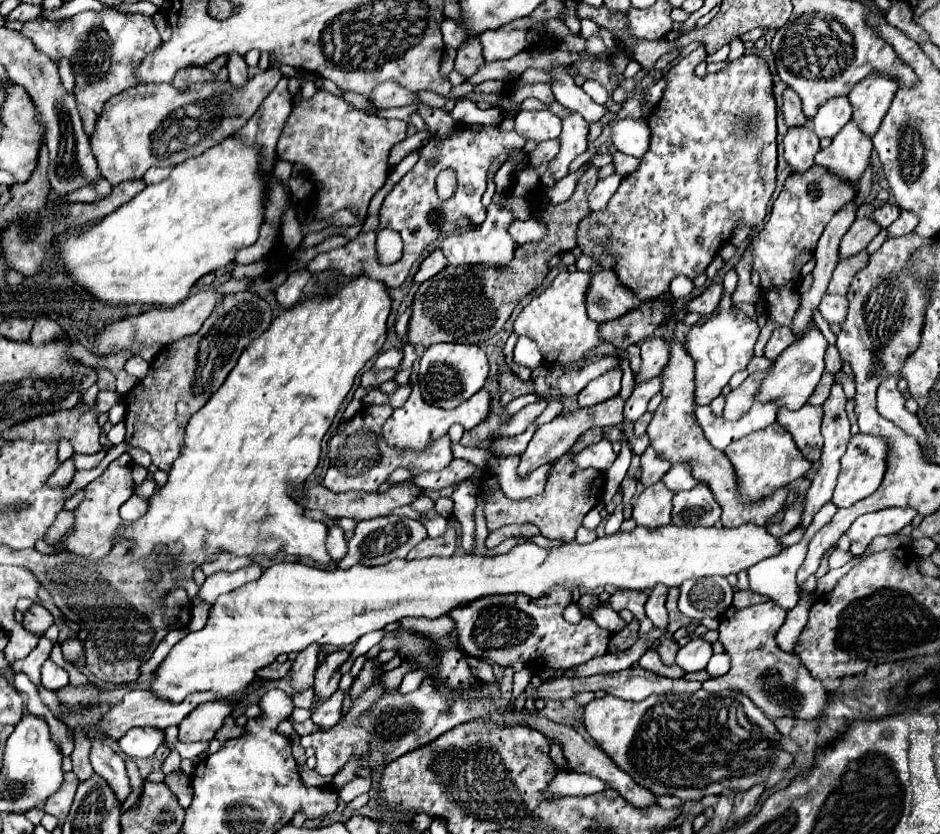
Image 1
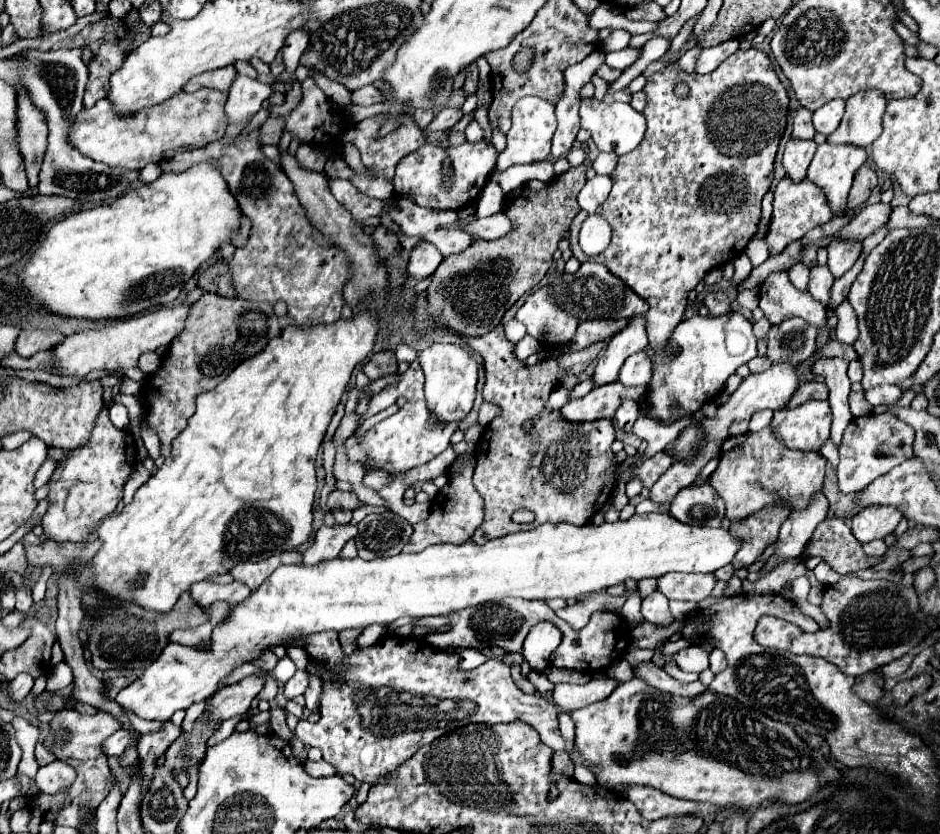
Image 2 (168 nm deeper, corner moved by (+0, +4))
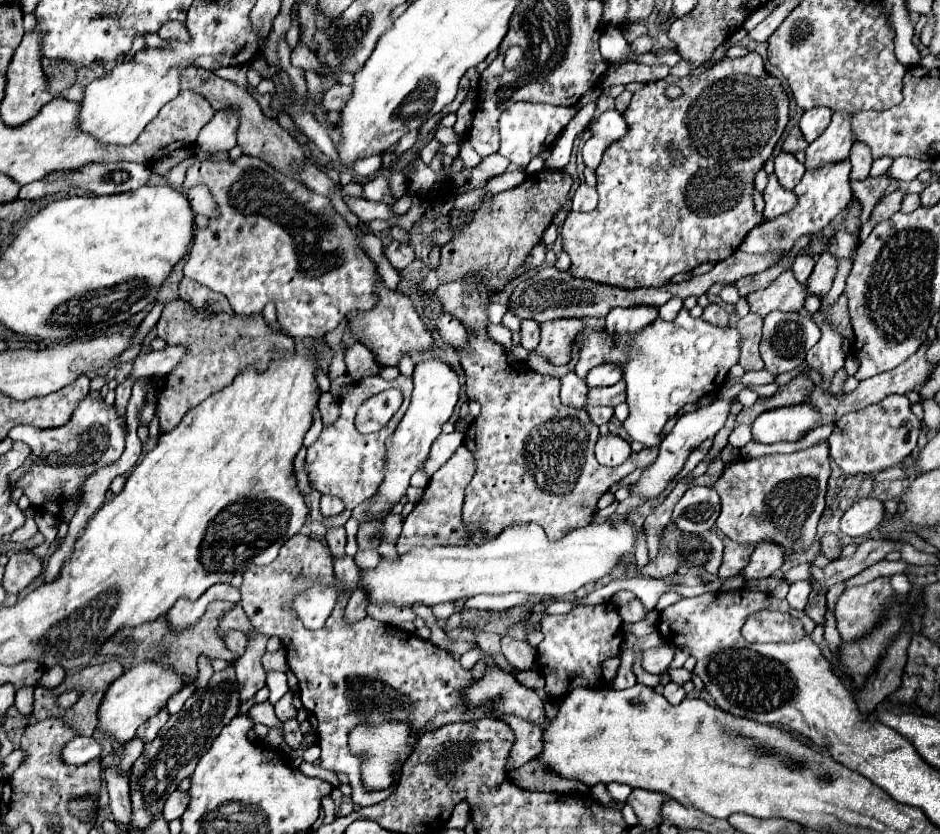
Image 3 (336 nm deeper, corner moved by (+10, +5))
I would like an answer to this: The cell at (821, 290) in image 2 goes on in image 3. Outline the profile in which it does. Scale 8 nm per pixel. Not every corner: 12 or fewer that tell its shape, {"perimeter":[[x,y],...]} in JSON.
{"perimeter":[[799,254],[791,270],[799,284],[805,286],[813,272],[811,254]]}

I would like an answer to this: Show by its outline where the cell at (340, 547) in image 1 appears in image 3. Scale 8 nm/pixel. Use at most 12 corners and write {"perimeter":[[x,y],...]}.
{"perimeter":[[351,556],[335,560],[335,576],[349,586],[357,584],[359,566]]}

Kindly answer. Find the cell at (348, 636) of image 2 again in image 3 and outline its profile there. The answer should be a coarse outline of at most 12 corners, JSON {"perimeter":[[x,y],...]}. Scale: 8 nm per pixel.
{"perimeter":[[361,590],[351,594],[345,610],[347,622],[365,618],[367,604]]}

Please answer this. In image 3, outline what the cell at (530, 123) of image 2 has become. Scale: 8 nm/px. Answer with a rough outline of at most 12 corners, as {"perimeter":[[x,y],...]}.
{"perimeter":[[513,104],[499,154],[525,168],[553,144],[575,108]]}

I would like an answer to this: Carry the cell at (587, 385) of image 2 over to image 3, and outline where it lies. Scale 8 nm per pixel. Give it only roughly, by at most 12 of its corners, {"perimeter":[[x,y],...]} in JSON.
{"perimeter":[[681,308],[641,334],[587,334],[575,374],[619,364],[623,428],[659,446],[739,360],[735,328]]}

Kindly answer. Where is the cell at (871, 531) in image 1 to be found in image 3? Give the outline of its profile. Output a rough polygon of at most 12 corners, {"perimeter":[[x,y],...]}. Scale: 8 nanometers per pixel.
{"perimeter":[[861,498],[841,518],[841,532],[865,536],[885,518],[877,498]]}

